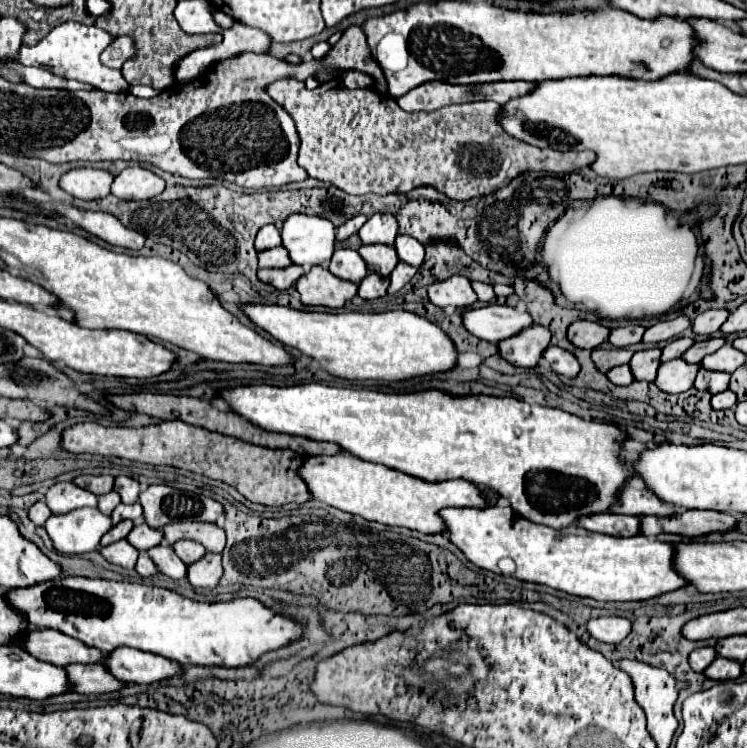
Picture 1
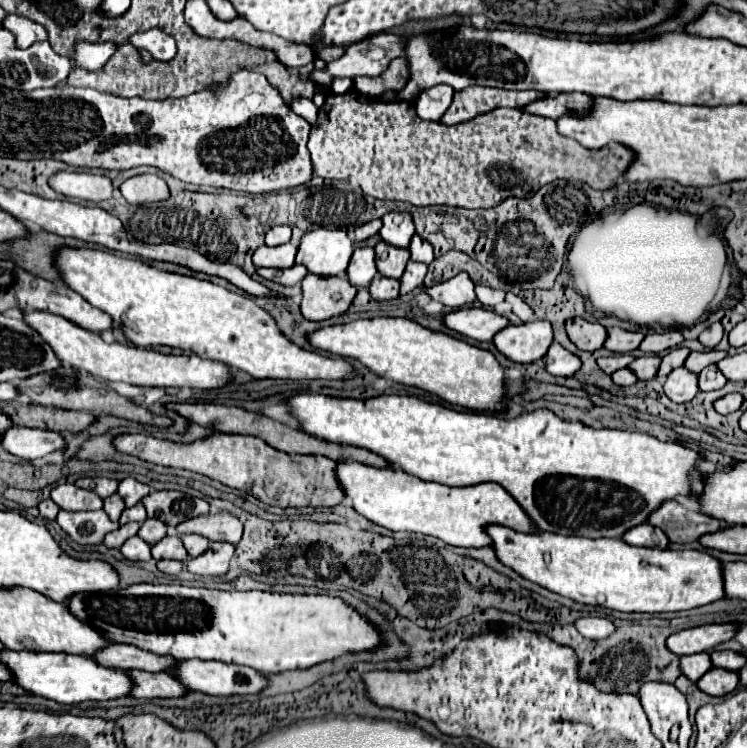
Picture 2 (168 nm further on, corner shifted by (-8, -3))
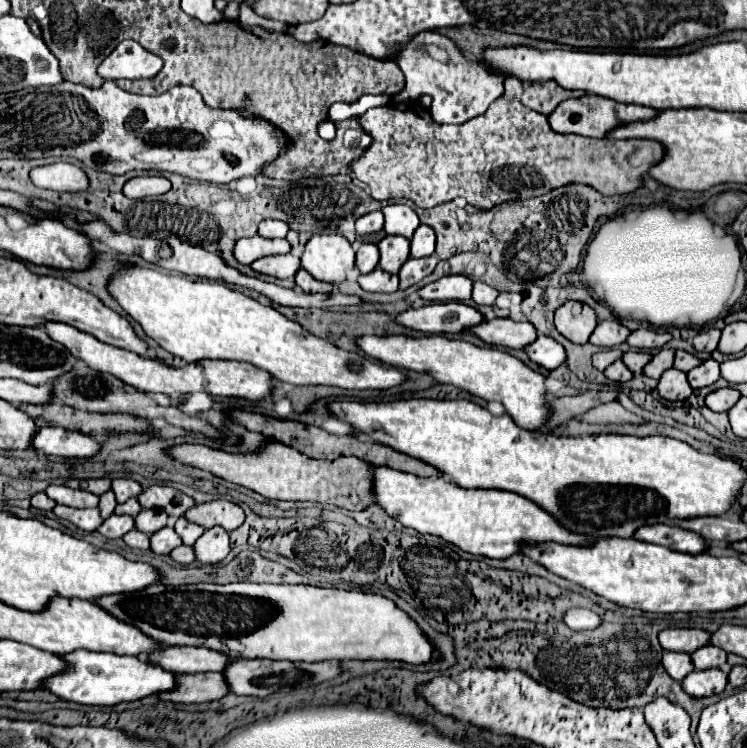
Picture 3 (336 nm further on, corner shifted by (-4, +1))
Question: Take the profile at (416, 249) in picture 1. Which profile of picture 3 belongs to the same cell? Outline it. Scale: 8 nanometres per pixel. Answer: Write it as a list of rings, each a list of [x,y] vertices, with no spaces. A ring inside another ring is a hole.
[[[420,224],[412,236],[412,250],[410,250],[410,256],[414,258],[420,258],[420,256],[430,256],[434,252],[434,230],[430,226],[424,226]]]

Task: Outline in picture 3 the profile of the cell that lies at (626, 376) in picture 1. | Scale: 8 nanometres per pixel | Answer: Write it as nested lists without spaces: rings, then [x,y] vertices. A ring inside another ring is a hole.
[[[616,360],[612,366],[608,366],[604,370],[604,374],[606,374],[606,378],[610,378],[614,382],[628,382],[632,378],[632,372],[624,366],[622,360]]]

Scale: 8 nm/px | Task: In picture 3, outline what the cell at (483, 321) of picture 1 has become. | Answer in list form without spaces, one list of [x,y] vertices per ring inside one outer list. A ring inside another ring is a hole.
[[[440,302],[440,304],[422,306],[418,310],[410,308],[398,314],[396,320],[408,328],[422,330],[426,334],[434,334],[434,332],[458,334],[472,326],[482,324],[484,316],[476,308],[464,302],[444,302],[444,304]]]

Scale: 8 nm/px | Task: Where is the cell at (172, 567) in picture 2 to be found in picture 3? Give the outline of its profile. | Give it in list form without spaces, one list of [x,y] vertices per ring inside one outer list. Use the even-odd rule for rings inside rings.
[[[178,546],[176,550],[172,550],[170,552],[170,558],[174,560],[174,562],[178,562],[178,564],[190,564],[190,562],[194,562],[194,554],[192,554],[192,548],[190,546]]]

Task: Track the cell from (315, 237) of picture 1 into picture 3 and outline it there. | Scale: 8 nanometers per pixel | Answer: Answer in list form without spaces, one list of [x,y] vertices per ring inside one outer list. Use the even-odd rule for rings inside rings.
[[[314,234],[306,242],[306,246],[304,246],[302,268],[308,270],[316,280],[340,284],[346,278],[346,272],[354,268],[354,250],[352,250],[352,244],[342,234]]]

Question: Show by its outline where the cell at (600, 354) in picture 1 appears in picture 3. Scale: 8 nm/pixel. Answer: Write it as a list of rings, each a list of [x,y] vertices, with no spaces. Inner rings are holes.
[[[612,348],[612,350],[604,350],[604,352],[598,352],[592,356],[592,364],[598,368],[598,370],[606,370],[612,362],[616,362],[618,358],[622,358],[622,352],[618,348]]]

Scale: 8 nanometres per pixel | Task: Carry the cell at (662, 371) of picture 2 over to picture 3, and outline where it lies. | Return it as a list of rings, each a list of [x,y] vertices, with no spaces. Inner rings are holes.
[[[662,348],[660,352],[656,352],[654,358],[648,362],[648,366],[644,368],[644,374],[658,380],[664,370],[672,368],[672,364],[674,364],[674,352],[676,350],[670,350],[670,348]]]

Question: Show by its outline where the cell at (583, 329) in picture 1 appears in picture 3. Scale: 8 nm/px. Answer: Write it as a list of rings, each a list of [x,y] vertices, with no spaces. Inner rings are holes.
[[[566,302],[556,310],[556,330],[574,344],[586,344],[594,328],[598,326],[596,314],[588,304]]]

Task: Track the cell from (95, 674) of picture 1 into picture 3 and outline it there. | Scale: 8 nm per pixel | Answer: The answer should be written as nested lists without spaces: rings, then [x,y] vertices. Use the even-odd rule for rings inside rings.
[[[204,672],[204,674],[176,674],[176,686],[168,692],[158,694],[162,700],[170,702],[210,702],[228,694],[228,686],[220,672]]]

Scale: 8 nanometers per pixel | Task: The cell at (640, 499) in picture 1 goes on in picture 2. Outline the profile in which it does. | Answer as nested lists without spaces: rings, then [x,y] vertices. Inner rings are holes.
[[[684,496],[662,504],[648,518],[648,522],[662,528],[664,534],[676,544],[690,544],[702,538],[704,534],[712,534],[724,528],[720,520],[704,514],[698,502],[688,502],[688,498]]]

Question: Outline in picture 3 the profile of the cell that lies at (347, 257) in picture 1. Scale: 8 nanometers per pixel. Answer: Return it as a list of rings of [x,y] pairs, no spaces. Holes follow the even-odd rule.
[[[362,244],[356,252],[356,268],[362,274],[368,274],[376,266],[378,266],[378,246],[376,244]]]

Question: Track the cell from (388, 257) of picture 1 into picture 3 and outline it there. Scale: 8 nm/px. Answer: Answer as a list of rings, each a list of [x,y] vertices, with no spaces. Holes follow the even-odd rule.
[[[386,236],[378,242],[380,250],[380,268],[390,274],[398,274],[402,264],[408,260],[410,242],[402,236]]]

